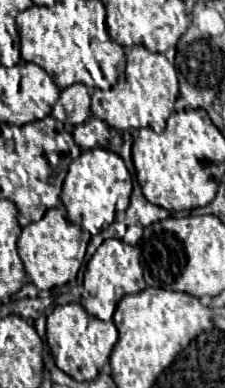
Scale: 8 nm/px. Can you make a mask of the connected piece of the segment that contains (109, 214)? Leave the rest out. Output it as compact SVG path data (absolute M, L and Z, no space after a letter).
M93 148L81 152L69 166L69 172L63 182L61 202L67 208L67 214L73 224L89 230L91 234L99 234L105 230L119 211L125 211L131 196L131 174L123 164L121 156L105 148Z

